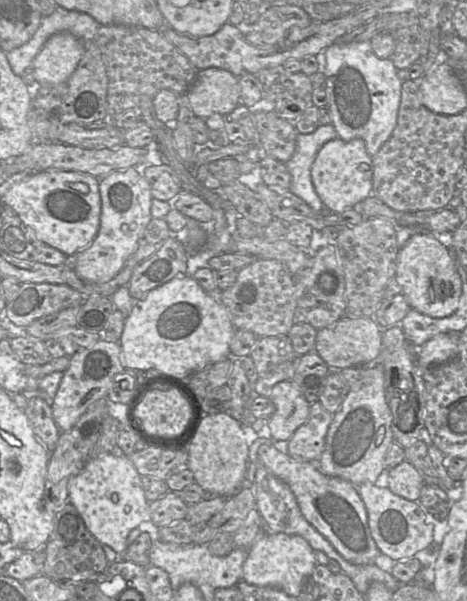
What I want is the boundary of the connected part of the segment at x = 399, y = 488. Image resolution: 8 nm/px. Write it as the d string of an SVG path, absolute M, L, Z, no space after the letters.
M407 461L389 470L388 488L406 500L417 502L424 485L419 472Z

